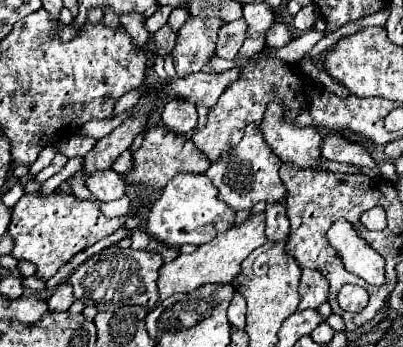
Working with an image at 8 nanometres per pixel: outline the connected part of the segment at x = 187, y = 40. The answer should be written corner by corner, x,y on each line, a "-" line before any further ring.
191,16
187,24
177,32
173,60
179,76
199,72
203,64
207,64
207,58
215,52
217,30
221,24
221,20
203,20

